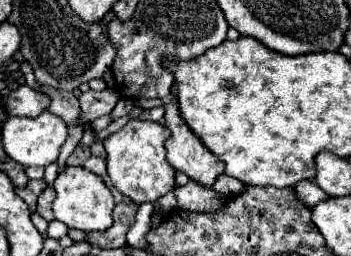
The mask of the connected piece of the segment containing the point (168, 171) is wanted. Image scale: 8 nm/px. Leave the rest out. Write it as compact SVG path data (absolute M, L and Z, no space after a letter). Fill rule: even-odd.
M130 119L120 131L112 133L104 141L106 165L112 185L136 205L156 203L174 187L174 167L166 161L164 141L168 139L168 129L162 123Z

